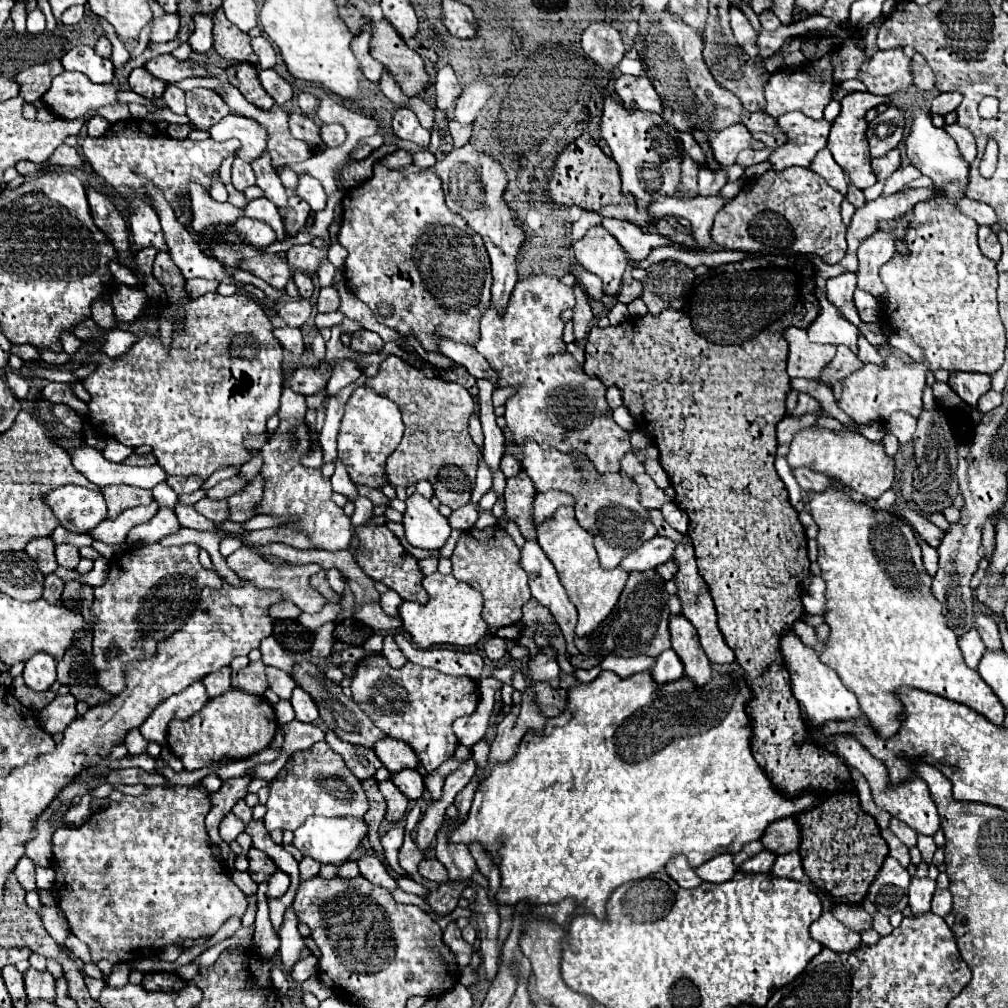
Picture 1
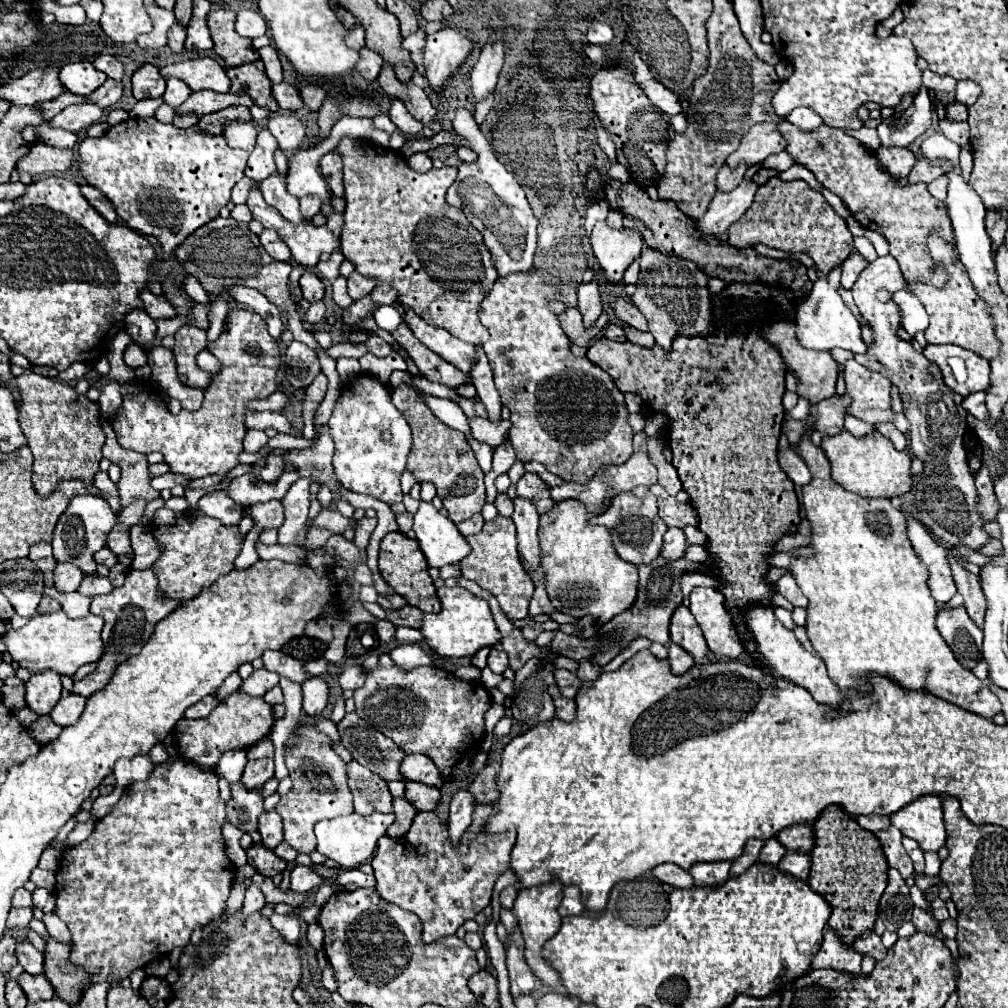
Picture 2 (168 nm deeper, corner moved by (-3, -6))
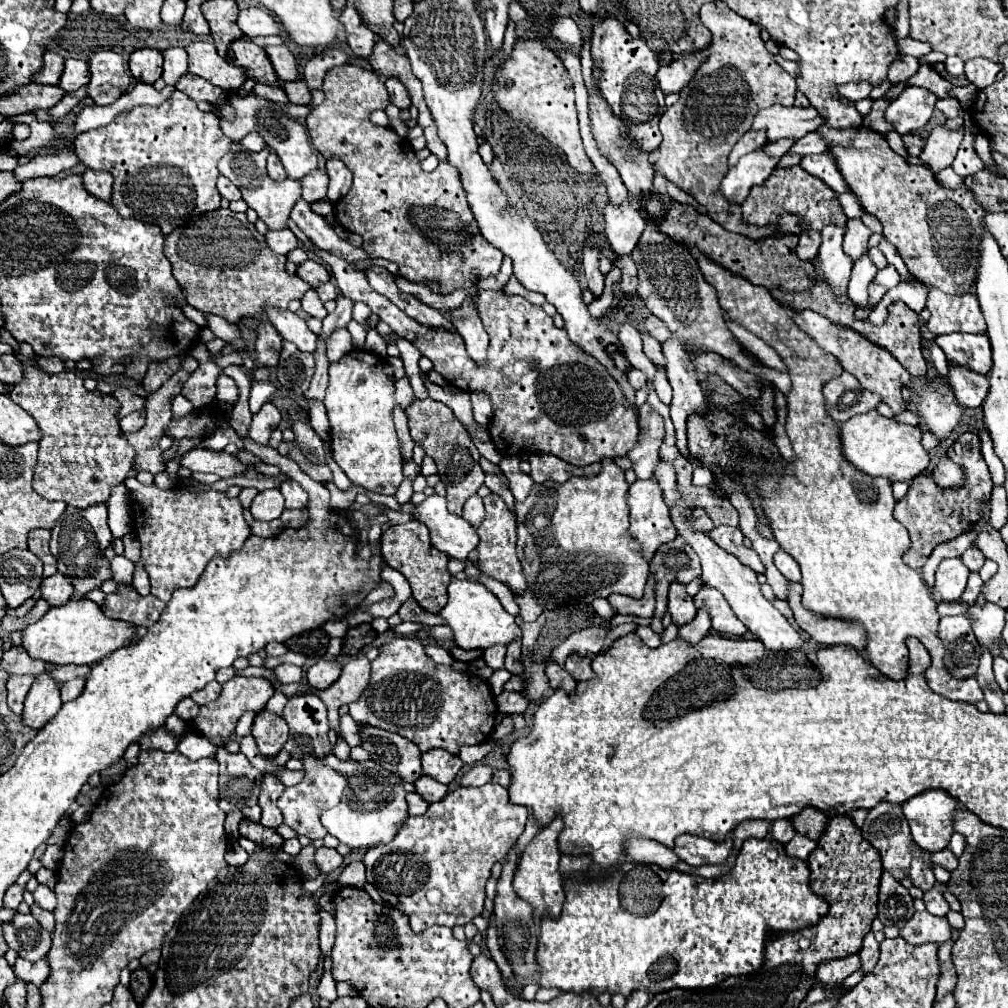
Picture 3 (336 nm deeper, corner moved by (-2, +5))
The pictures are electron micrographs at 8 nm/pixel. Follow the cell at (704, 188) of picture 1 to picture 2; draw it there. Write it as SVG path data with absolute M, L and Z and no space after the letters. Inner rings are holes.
M742 162L742 164L738 164L738 168L730 168L728 164L724 164L722 168L720 168L720 172L718 172L718 190L724 190L724 192L728 192L728 190L734 190L740 182L742 182L742 178L744 178L744 172L748 170L748 166L746 166L746 162Z

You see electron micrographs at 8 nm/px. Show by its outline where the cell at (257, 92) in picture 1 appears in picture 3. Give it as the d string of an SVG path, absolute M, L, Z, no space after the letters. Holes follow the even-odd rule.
M241 37L237 41L231 43L229 53L227 53L227 61L231 65L243 67L249 79L255 79L257 83L265 83L265 85L279 85L275 69L265 53L263 47L255 45L249 37Z

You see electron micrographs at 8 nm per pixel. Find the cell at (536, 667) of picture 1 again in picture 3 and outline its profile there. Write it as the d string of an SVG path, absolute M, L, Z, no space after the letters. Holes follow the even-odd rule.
M571 655L569 661L565 661L565 669L571 673L571 677L575 681L585 681L585 679L591 679L595 673L591 669L591 657L577 657L577 655Z

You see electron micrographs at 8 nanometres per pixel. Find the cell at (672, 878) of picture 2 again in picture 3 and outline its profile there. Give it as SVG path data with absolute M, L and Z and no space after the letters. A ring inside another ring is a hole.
M631 837L627 847L629 847L627 857L633 863L645 863L645 865L655 863L661 869L675 869L675 865L679 863L677 855L669 847L659 845L657 841L651 841L651 839Z

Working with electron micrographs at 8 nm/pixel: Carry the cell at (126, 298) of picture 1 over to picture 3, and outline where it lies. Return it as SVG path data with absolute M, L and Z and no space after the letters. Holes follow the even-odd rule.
M202 342L192 347L192 356L199 361L199 369L196 369L184 383L181 395L189 399L195 409L203 409L211 403L217 403L215 379L221 373L221 369L217 369L217 365L209 359L211 355Z

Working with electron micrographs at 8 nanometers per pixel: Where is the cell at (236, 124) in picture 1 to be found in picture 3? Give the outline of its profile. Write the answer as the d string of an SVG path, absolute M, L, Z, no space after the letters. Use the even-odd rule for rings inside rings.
M269 153L269 157L267 157L267 173L273 181L283 181L287 177L287 173L281 165L281 159L275 153Z

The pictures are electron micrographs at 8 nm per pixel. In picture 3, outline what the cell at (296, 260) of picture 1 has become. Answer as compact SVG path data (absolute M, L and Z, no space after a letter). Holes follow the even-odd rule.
M233 143L231 145L231 151L219 161L219 171L221 171L221 175L225 175L229 181L233 181L241 189L243 201L251 209L257 211L259 219L263 219L269 229L287 229L289 213L291 213L295 201L299 199L301 185L297 181L277 183L277 181L271 181L269 179L267 169L265 169L265 159L267 159L267 153L270 152L271 149L265 147L259 153L251 153L251 151L245 151L239 143Z

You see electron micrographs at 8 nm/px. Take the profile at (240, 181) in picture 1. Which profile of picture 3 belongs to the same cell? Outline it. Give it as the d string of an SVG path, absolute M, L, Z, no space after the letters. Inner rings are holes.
M219 177L219 181L217 181L217 189L219 189L221 197L225 197L225 199L229 199L229 201L237 201L237 199L241 199L241 191L239 191L237 185L233 185L227 177Z

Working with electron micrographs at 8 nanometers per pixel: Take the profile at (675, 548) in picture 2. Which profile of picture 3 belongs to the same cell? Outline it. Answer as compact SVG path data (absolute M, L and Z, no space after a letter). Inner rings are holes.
M695 509L691 515L689 515L689 525L693 525L693 529L701 529L701 531L709 531L713 529L713 521L707 517L707 513L703 509Z

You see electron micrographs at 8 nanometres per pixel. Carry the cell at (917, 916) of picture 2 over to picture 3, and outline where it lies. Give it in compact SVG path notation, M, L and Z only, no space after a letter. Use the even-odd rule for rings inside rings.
M927 911L915 913L899 933L905 941L913 945L921 943L945 943L951 937L951 925L945 917L933 917Z

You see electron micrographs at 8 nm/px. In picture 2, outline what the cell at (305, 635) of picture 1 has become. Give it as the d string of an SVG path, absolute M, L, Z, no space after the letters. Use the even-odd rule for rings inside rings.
M302 636L302 638L290 640L290 642L282 648L282 652L294 656L294 658L300 660L300 662L308 662L308 660L318 660L318 658L322 658L324 652L326 652L326 648L328 648L328 646L326 646L324 642L314 640L314 638L308 638L308 636Z

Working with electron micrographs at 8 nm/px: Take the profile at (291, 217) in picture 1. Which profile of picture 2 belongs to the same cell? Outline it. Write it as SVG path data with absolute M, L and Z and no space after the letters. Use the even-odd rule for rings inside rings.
M304 196L304 198L300 198L300 208L302 208L302 214L306 218L312 218L314 214L318 214L320 206L322 206L322 198L318 198L318 196Z

